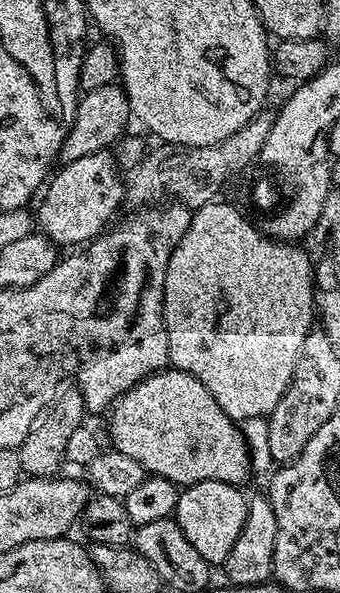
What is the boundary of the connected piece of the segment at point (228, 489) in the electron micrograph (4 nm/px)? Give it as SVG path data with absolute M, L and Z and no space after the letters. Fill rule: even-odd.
M198 481L187 484L177 494L174 518L186 533L186 541L202 553L209 565L222 565L226 557L230 557L230 549L234 549L234 541L238 541L238 533L242 533L242 525L246 525L246 513L249 500L235 483L222 481Z

